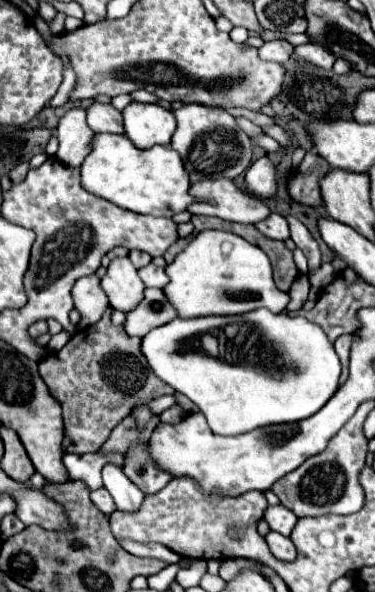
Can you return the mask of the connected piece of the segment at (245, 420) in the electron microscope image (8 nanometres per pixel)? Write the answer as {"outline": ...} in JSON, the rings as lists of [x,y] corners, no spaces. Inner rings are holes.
{"outline":[[[255,309],[255,311],[243,313],[243,315],[227,315],[227,317],[197,317],[197,319],[179,319],[177,317],[161,327],[151,329],[141,339],[141,353],[147,359],[149,369],[153,369],[155,377],[159,377],[167,385],[171,385],[177,393],[189,397],[201,409],[201,413],[207,417],[211,431],[219,433],[219,435],[241,435],[241,433],[249,433],[257,427],[267,427],[267,425],[277,425],[277,423],[295,423],[295,421],[307,419],[313,413],[317,413],[333,397],[333,393],[339,387],[339,375],[341,375],[341,363],[339,363],[339,357],[333,349],[333,343],[329,343],[327,335],[323,333],[323,329],[319,325],[313,325],[311,321],[307,321],[305,317],[299,317],[299,315],[289,317],[285,313],[271,313],[269,309]],[[209,333],[213,333],[213,337],[219,335],[219,357],[211,357],[203,347],[203,337]]]}

